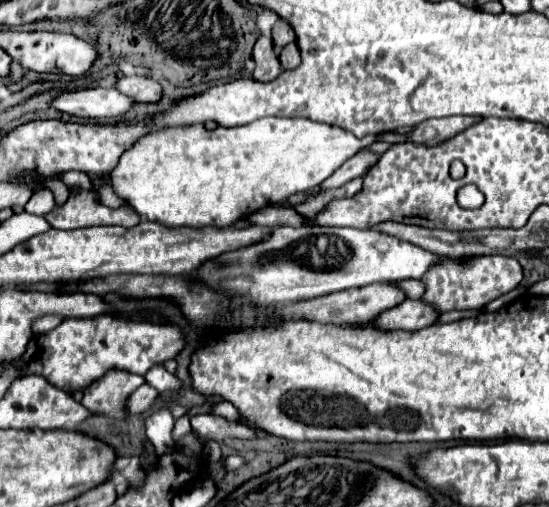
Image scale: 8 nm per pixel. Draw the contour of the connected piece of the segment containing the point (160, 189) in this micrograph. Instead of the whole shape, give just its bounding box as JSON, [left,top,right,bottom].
[110,118,378,228]

